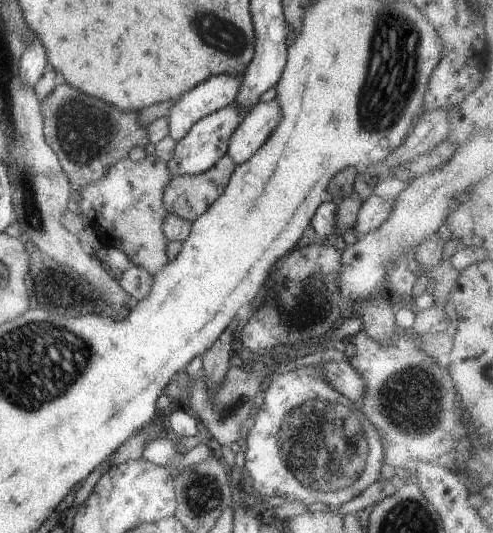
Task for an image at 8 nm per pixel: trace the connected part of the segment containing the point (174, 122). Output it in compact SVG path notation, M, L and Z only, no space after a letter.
M217 74L187 90L166 115L168 136L173 141L180 140L197 120L234 102L242 77L243 74Z

